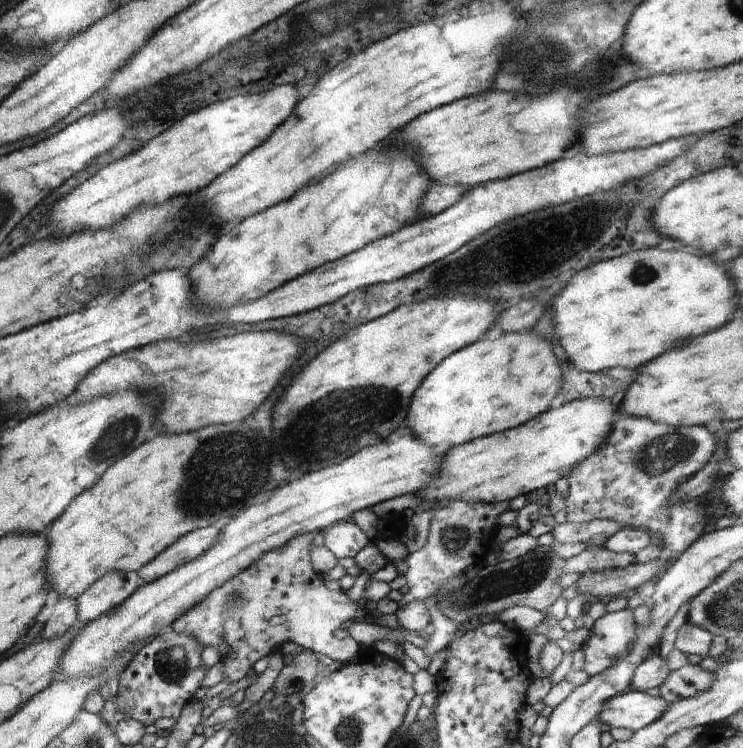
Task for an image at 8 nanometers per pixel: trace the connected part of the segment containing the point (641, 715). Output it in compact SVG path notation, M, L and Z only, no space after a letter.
M628 690L602 703L597 720L603 728L628 729L636 732L652 724L667 709L667 700L645 692Z

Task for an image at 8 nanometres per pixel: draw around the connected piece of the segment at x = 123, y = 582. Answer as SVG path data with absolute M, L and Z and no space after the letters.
M108 573L92 583L78 598L78 624L92 622L124 602L143 584L138 573Z

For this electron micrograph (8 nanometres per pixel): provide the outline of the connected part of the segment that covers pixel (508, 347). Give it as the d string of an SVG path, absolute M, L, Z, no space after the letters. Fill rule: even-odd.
M508 333L496 340L482 338L447 356L415 390L409 404L407 419L411 432L428 446L443 450L465 442L503 433L528 422L550 409L550 402L562 386L562 369L550 342L536 333Z

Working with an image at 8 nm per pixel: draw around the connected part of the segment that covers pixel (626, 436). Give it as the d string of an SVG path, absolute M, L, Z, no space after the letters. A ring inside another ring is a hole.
M618 415L610 425L610 430L606 438L603 438L601 445L589 457L583 458L567 478L569 482L568 497L565 498L567 521L587 523L594 519L615 520L624 527L644 529L648 533L662 533L663 538L656 542L665 551L685 551L710 528L710 522L701 505L698 505L697 499L687 503L672 503L671 496L690 476L695 475L708 464L714 447L713 434L704 426L673 427L652 422L646 417Z

